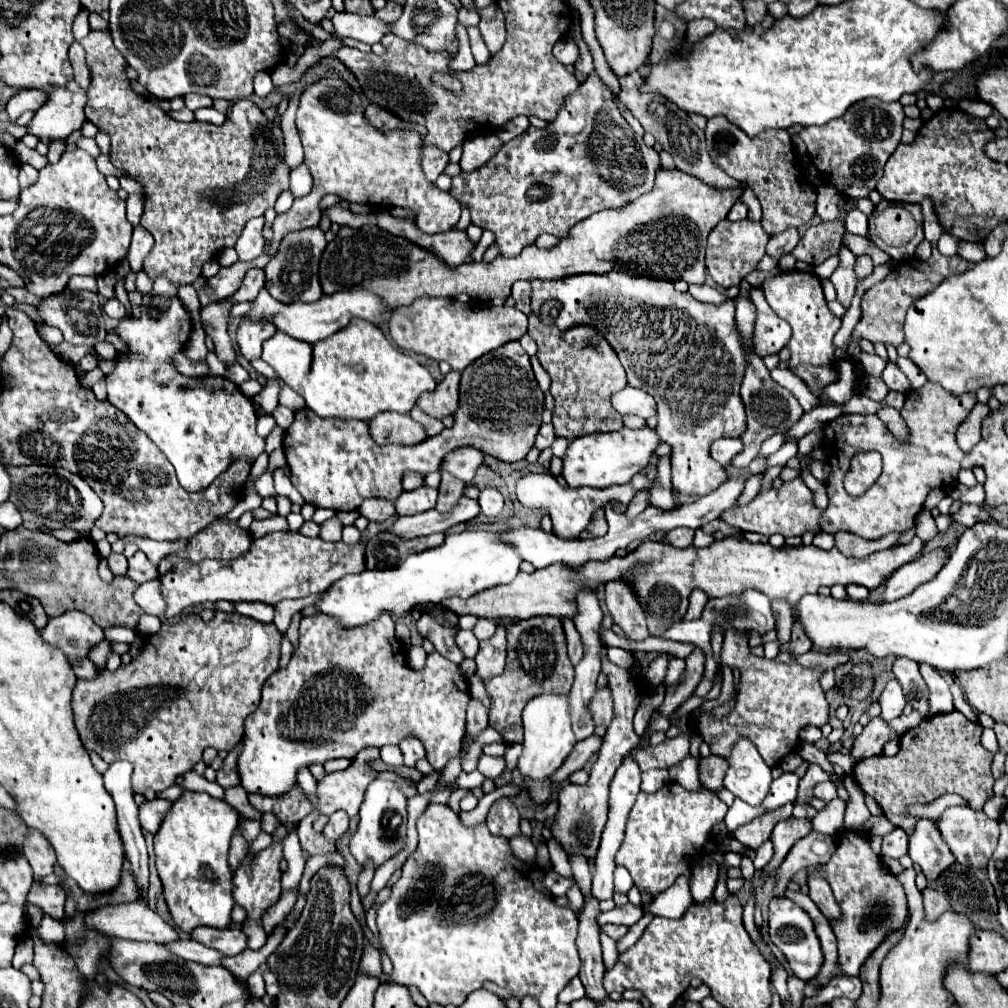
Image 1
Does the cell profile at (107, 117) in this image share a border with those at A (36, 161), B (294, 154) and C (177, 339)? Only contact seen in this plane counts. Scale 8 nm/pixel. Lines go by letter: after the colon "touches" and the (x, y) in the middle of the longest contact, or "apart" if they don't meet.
A: apart
B: touches (283, 156)
C: touches (167, 278)

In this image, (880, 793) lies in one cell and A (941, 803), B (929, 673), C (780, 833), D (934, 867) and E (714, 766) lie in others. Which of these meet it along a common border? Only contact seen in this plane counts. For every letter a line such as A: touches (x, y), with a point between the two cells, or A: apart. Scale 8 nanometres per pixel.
A: touches (934, 800)
B: touches (941, 713)
C: apart
D: touches (913, 827)
E: apart

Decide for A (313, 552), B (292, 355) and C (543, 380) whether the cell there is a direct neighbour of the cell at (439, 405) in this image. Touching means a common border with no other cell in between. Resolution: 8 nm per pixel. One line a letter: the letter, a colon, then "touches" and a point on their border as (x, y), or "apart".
A: apart
B: touches (426, 392)
C: apart

